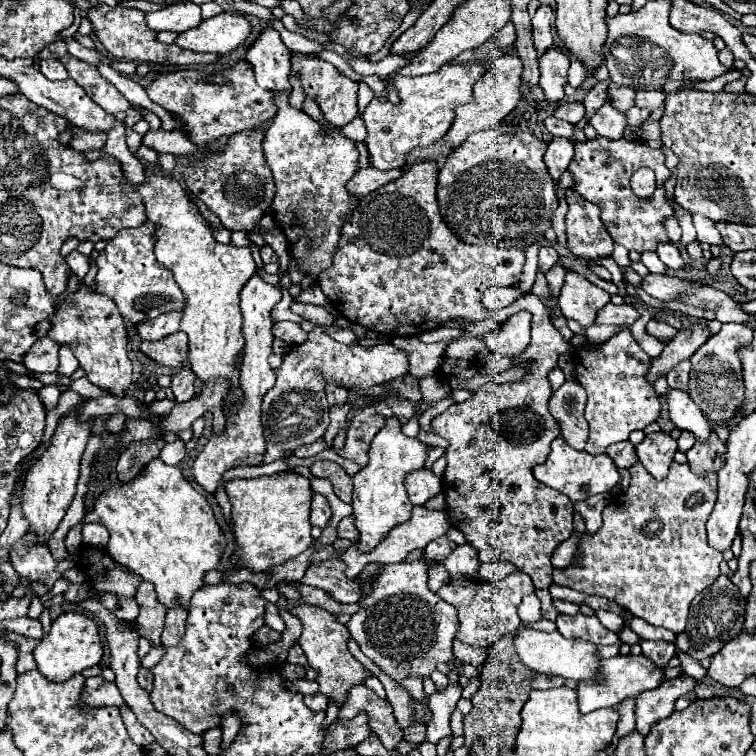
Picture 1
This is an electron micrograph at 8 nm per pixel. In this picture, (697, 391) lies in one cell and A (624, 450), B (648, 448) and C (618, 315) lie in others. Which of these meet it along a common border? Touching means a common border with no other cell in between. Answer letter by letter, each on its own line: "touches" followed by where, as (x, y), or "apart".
A: apart
B: apart
C: apart

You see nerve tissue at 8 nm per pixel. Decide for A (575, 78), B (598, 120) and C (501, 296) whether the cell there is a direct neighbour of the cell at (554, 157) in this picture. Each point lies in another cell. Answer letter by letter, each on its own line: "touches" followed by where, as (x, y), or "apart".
A: apart
B: apart
C: apart

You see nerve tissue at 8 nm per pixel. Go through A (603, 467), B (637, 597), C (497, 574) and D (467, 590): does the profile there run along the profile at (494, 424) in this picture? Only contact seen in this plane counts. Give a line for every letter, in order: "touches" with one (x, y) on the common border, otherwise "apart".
A: touches (544, 483)
B: touches (552, 575)
C: touches (502, 560)
D: touches (528, 576)

